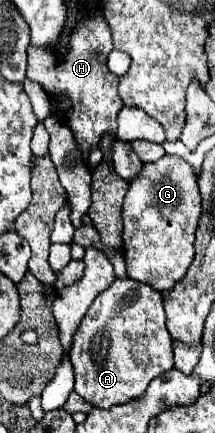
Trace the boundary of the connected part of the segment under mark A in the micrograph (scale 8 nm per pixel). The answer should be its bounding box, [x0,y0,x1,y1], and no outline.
[69,279,173,409]

